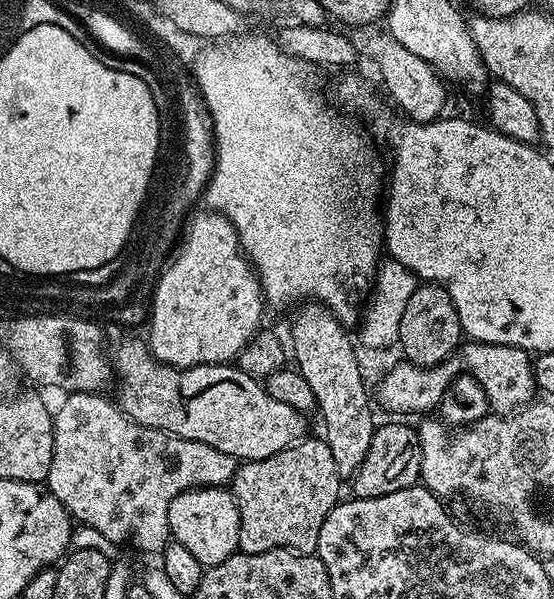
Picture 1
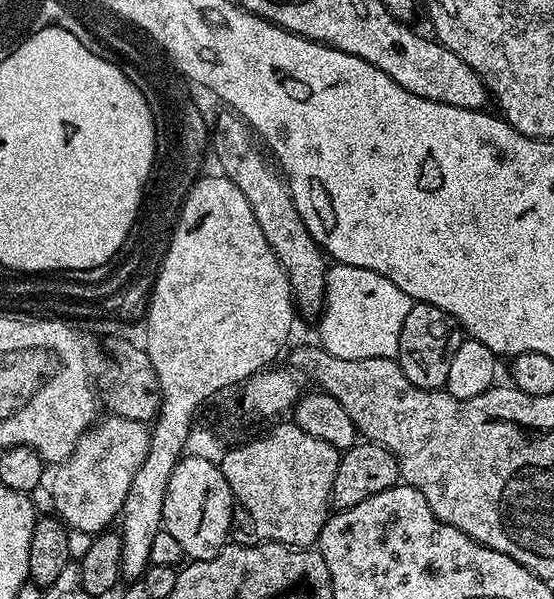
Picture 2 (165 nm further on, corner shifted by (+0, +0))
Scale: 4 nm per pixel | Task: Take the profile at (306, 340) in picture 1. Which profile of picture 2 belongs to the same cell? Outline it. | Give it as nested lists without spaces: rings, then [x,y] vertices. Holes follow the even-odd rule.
[[[231,110],[216,120],[210,128],[210,152],[216,155],[220,163],[219,171],[228,177],[238,190],[250,202],[250,210],[254,210],[254,218],[266,234],[266,242],[270,250],[278,258],[278,262],[286,270],[286,278],[292,287],[292,298],[297,313],[304,316],[319,317],[324,310],[324,287],[328,281],[328,268],[325,253],[314,242],[314,238],[306,230],[302,218],[292,201],[285,177],[274,167],[273,161],[262,151],[257,137],[251,128]]]

